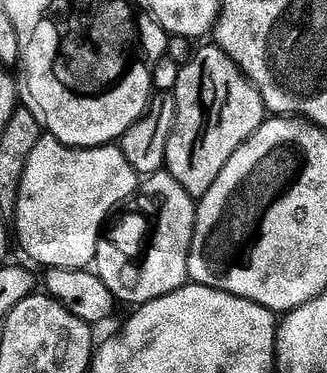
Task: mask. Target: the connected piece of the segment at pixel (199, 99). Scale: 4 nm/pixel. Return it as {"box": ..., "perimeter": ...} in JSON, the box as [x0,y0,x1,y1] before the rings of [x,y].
{"box":[164,44,266,200],"perimeter":[[[209,44],[205,50],[198,51],[196,66],[196,82],[186,83],[187,81],[185,81],[183,84],[177,85],[174,93],[176,95],[176,122],[184,122],[184,117],[192,118],[192,122],[204,122],[204,126],[176,126],[180,129],[180,138],[200,138],[200,142],[180,142],[180,138],[175,138],[171,134],[168,137],[168,143],[176,146],[176,150],[166,150],[164,165],[166,172],[170,176],[174,176],[174,180],[182,186],[184,191],[192,199],[199,200],[206,196],[206,192],[210,192],[210,188],[214,184],[214,180],[218,180],[222,168],[226,168],[230,156],[234,156],[234,152],[238,152],[242,143],[266,121],[266,111],[259,90],[252,87],[248,77],[236,67],[234,60],[230,60],[230,56],[221,52],[219,46]]]}

